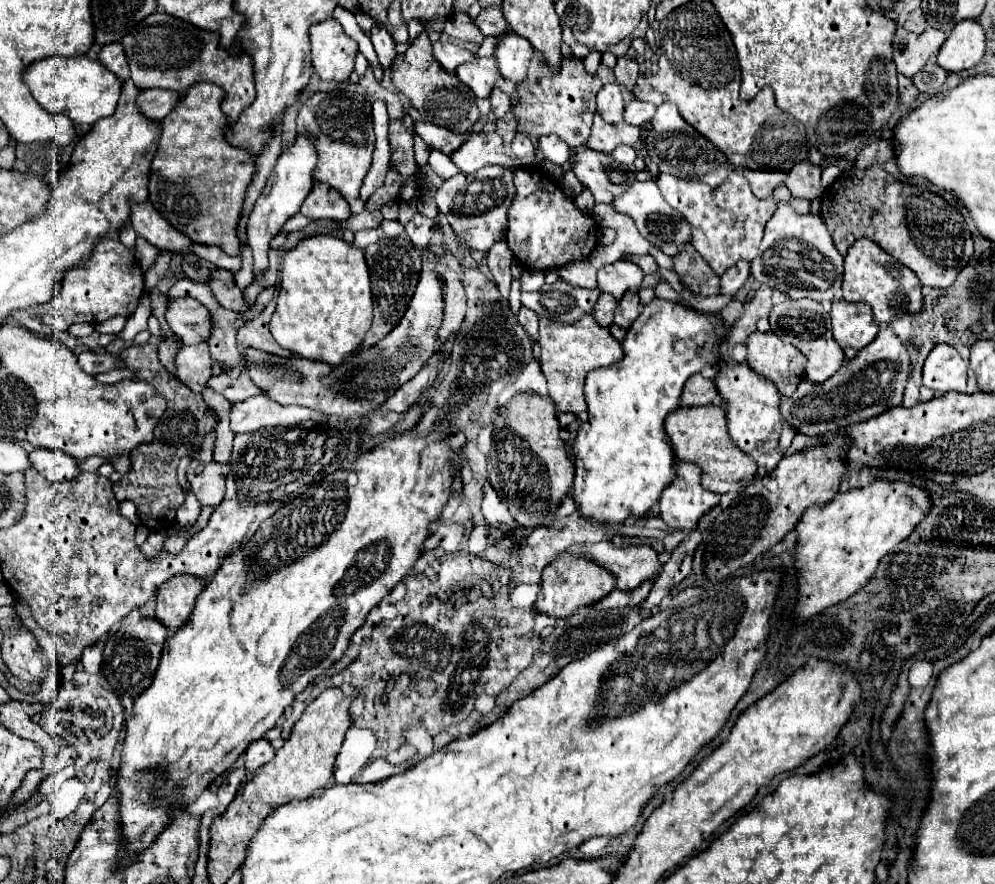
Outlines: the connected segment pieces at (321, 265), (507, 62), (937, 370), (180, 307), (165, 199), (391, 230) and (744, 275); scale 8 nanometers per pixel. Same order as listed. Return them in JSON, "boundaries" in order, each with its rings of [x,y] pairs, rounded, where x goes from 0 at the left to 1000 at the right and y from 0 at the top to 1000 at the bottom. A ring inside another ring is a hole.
{"boundaries":[[[[316,266],[285,286],[273,381],[314,408],[342,413],[366,383],[374,363],[374,329],[366,284],[334,266]]],[[[509,35],[505,42],[501,42],[496,64],[501,69],[501,78],[503,78],[505,87],[515,89],[517,94],[527,89],[535,60],[537,60],[537,55],[531,49],[531,44],[519,40],[517,35]]],[[[951,388],[941,390],[929,408],[929,436],[941,442],[941,447],[963,442],[971,445],[973,413],[967,408],[963,397]]],[[[169,338],[167,363],[171,372],[185,386],[185,390],[197,390],[211,381],[211,356],[209,350],[197,338]]],[[[195,94],[193,98],[189,98],[189,103],[183,105],[173,128],[161,135],[163,153],[161,153],[159,171],[151,187],[149,227],[173,257],[177,257],[181,264],[191,268],[195,275],[217,277],[227,288],[239,288],[241,275],[237,268],[237,255],[247,223],[247,214],[255,196],[255,178],[249,171],[237,169],[227,162],[229,137],[221,123],[223,110],[225,103],[221,103],[221,98],[213,94]]],[[[387,248],[383,253],[383,260],[388,268],[392,268],[392,270],[394,270],[405,264],[407,257],[399,249],[392,250]]],[[[744,295],[742,302],[736,302],[732,304],[728,311],[726,311],[726,325],[724,325],[724,334],[738,334],[752,316],[752,304],[754,304],[754,298],[752,295]]]]}

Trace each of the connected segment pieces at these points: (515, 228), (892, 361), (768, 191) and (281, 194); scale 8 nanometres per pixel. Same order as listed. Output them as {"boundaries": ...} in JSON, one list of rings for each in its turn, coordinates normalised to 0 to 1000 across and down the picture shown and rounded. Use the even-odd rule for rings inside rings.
{"boundaries":[[[[539,189],[517,191],[519,223],[511,236],[509,275],[519,293],[533,304],[565,302],[579,293],[589,293],[599,275],[599,250],[595,243],[577,234],[577,227],[565,218],[559,205]]],[[[884,370],[880,383],[864,395],[858,406],[852,406],[836,429],[828,433],[804,431],[796,449],[788,449],[784,456],[784,467],[790,479],[800,483],[800,490],[812,494],[828,494],[846,483],[864,479],[868,474],[880,472],[907,456],[911,431],[915,424],[915,404],[911,390],[898,379],[896,370]]],[[[748,193],[752,207],[754,207],[754,214],[756,218],[762,223],[762,225],[770,225],[776,221],[776,216],[788,207],[788,198],[784,196],[778,196],[778,193]]],[[[299,155],[287,173],[283,173],[279,178],[279,184],[263,216],[263,221],[259,223],[251,245],[249,245],[249,255],[247,255],[247,264],[249,264],[249,277],[253,279],[255,286],[255,316],[263,313],[269,304],[269,284],[271,284],[271,273],[285,259],[285,252],[295,245],[302,239],[304,227],[308,225],[308,221],[314,214],[314,196],[318,189],[318,171],[312,157],[308,155]]]]}

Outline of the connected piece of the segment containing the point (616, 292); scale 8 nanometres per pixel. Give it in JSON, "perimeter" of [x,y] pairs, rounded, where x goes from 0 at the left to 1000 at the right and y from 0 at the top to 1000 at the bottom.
{"perimeter":[[[619,295],[601,307],[601,327],[623,338],[629,329],[639,329],[645,320],[645,304],[635,295]]]}

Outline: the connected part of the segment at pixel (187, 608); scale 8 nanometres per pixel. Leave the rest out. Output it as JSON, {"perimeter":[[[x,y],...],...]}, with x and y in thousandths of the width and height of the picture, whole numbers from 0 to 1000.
{"perimeter":[[[177,650],[169,655],[169,660],[157,666],[157,698],[163,707],[177,714],[181,712],[197,682],[197,675],[203,671],[207,657],[195,650]]]}

